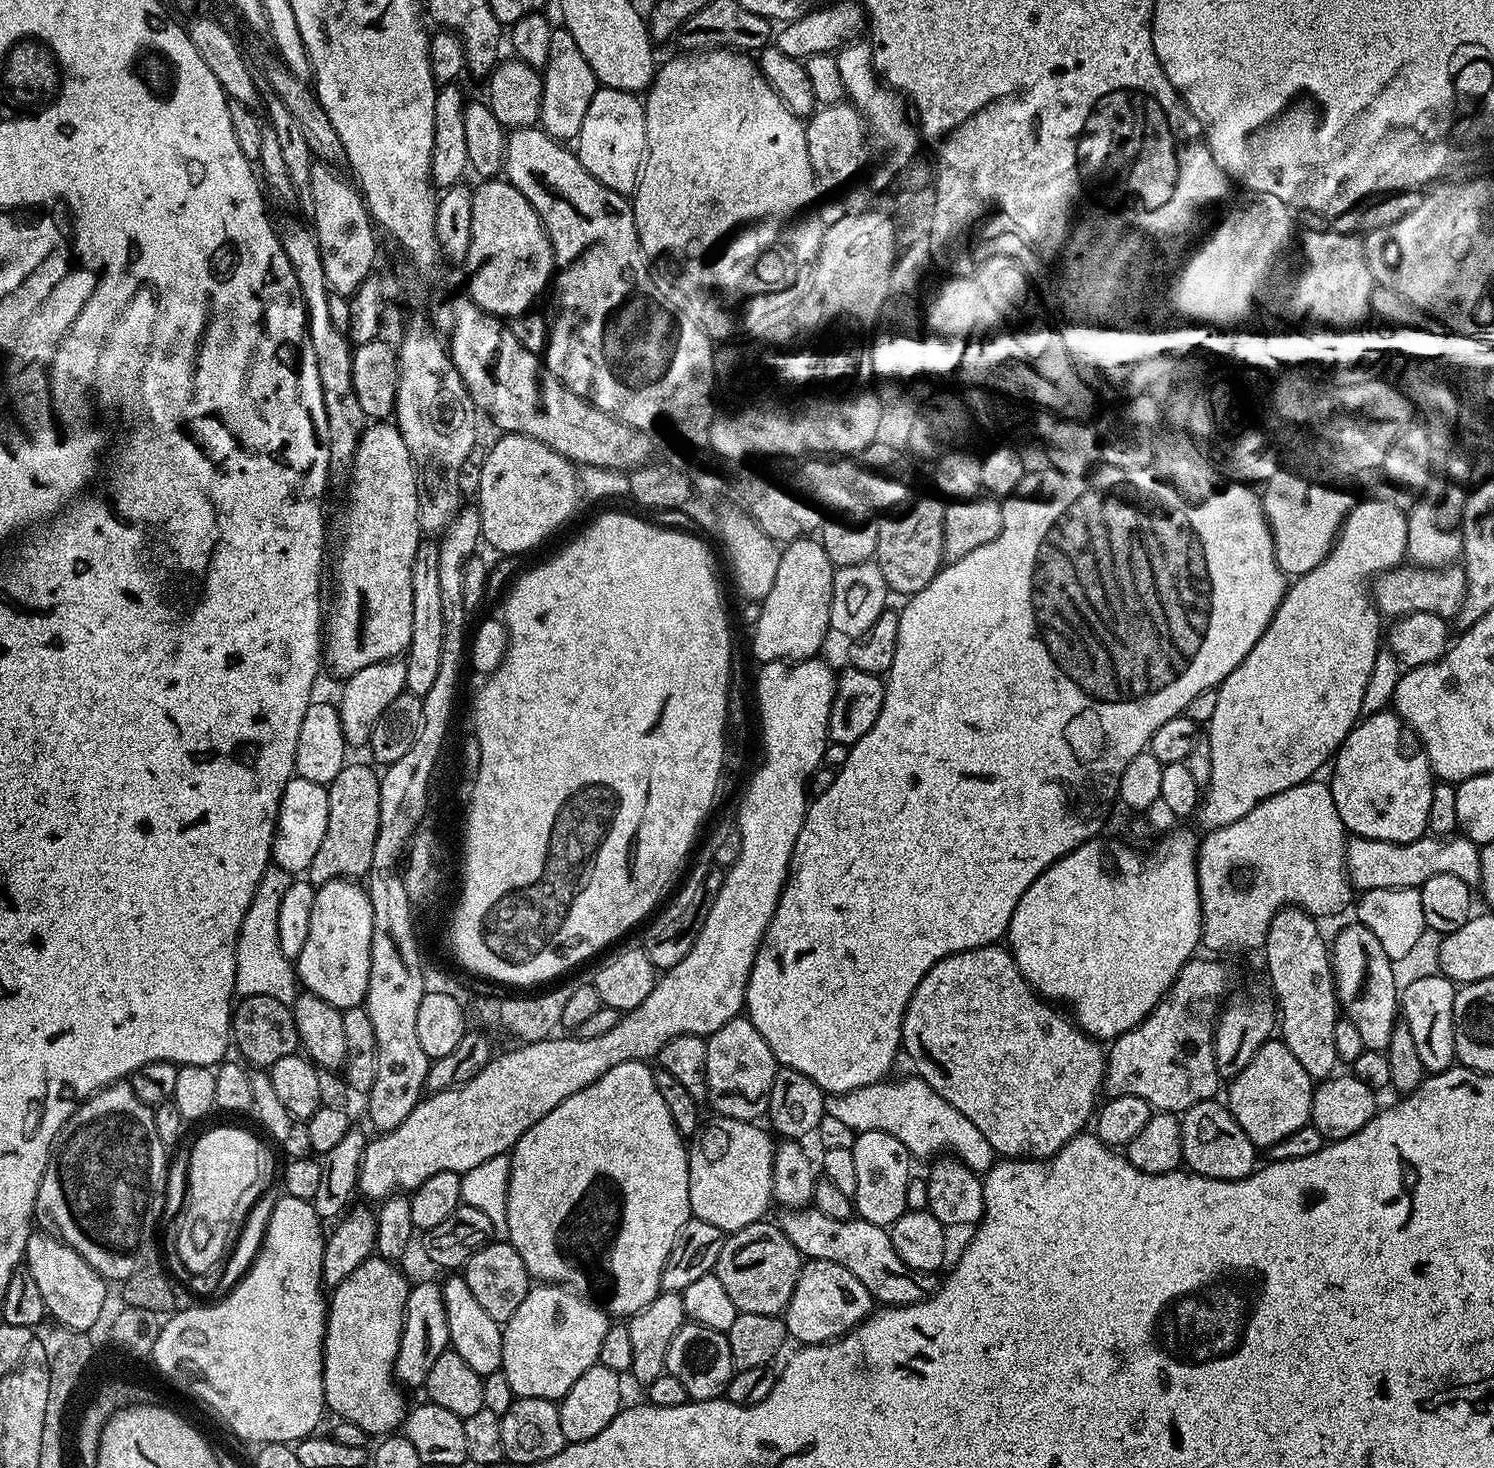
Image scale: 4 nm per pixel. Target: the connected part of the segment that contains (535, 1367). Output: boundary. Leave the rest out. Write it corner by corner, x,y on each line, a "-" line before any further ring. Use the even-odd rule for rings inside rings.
537,1283
529,1287
522,1306
514,1318
510,1318
503,1325
502,1338
502,1371
510,1382
510,1390
514,1390
516,1397
542,1398
558,1402
590,1370
590,1366
598,1363
602,1350
602,1338
606,1338
606,1330
610,1317
603,1308
597,1306
591,1299
576,1295
570,1288
558,1284

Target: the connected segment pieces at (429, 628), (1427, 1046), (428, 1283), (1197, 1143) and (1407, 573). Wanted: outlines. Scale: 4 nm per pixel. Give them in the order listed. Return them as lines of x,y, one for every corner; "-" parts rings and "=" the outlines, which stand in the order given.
432,538
421,539
414,554
410,574
410,596
414,598
414,618
410,625
410,642
406,645
406,689
423,698
434,686
438,666
442,663
442,585
438,575
439,543
=
1443,974
1436,976
1420,976
1408,985
1403,985
1398,996
1398,1008
1402,1019
1410,1026
1410,1034
1414,1034
1414,1042
1418,1046
1418,1054
1422,1058
1425,1073
1445,1072
1453,1067
1456,1060
1454,1046
1454,998
1457,985
=
420,1280
411,1285
406,1300
406,1314
402,1326
402,1338
396,1359
396,1379
401,1385
409,1384
419,1389
430,1374
430,1366
438,1362
438,1354
449,1351
448,1327
446,1326
446,1302
442,1298
442,1287
432,1280
=
1213,1098
1198,1102
1180,1116
1183,1163
1199,1176
1211,1180
1241,1180
1256,1171
1258,1149
1250,1142
1250,1138
1246,1138
1246,1130
1238,1126
1227,1107
1218,1101
=
1403,564
1380,574
1372,590
1377,611
1383,617
1397,619
1406,613
1430,612
1447,620
1455,619
1465,598
1468,580
1461,565
1445,565
1443,568
1425,568
1421,565

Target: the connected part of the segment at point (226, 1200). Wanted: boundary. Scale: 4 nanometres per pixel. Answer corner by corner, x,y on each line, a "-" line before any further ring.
212,1128
193,1142
188,1156
188,1197
176,1224
177,1252
193,1277
211,1273
213,1266
225,1259
230,1248
228,1235
234,1232
231,1219
241,1193
257,1177
257,1153
261,1145
255,1134
244,1128

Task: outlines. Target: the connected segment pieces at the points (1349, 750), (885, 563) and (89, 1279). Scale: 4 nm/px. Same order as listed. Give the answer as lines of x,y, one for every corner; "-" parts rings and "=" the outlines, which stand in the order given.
1395,711
1374,712
1367,718
1361,719
1343,744
1336,749
1334,763
1331,765
1333,768
1330,787
1334,794
1334,806
1338,806
1338,814
1345,829
1352,836
1405,844
1419,840
1428,832
1434,773
1423,751
1404,752
1404,732
1406,733
1406,725
=
931,495
920,496
916,501
913,499
911,502
905,503
903,507
893,511
891,514
881,515
884,517
878,520
876,524
876,529
878,530
878,546
876,547
874,563
882,570
882,578
886,578
889,589
893,593
901,592
901,597
904,598
922,591
939,574
942,565
945,563
944,509
946,504
939,495
=
33,1231
32,1237
26,1242
23,1263
30,1274
34,1274
34,1282
42,1293
42,1302
46,1302
48,1307
47,1315
55,1323
78,1332
88,1332
99,1322
104,1303
108,1300
109,1285
104,1277
92,1269
90,1262
82,1258
82,1254
75,1252
59,1236

